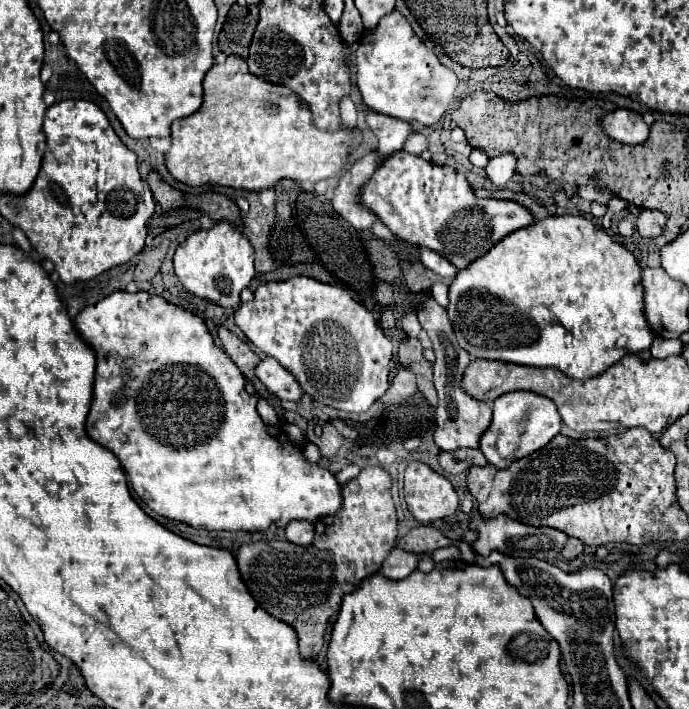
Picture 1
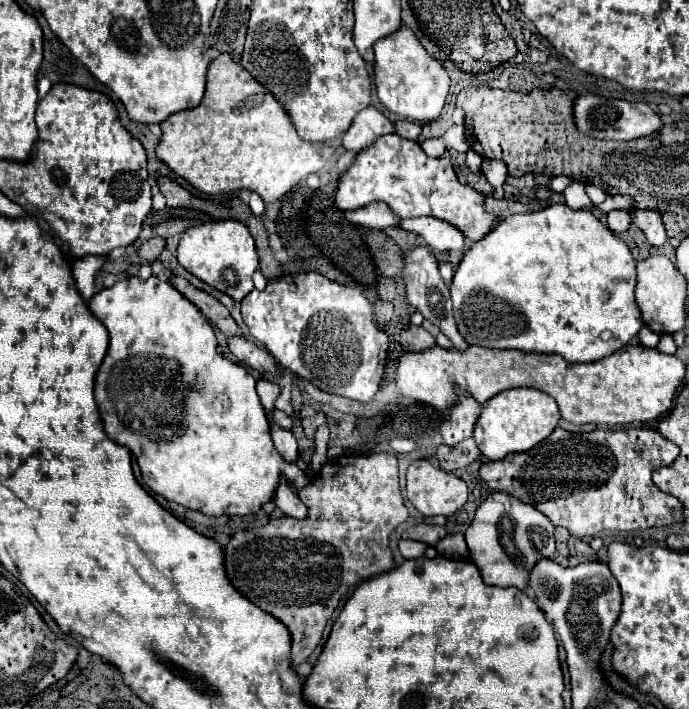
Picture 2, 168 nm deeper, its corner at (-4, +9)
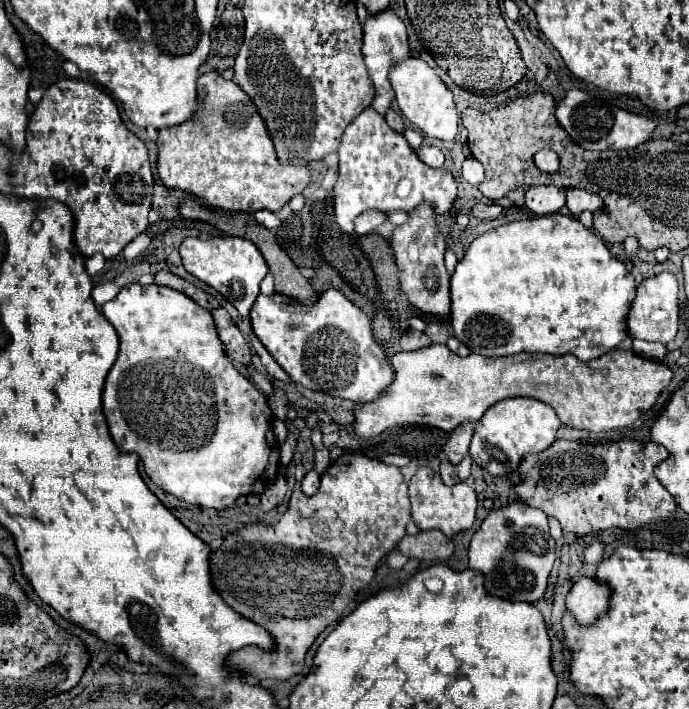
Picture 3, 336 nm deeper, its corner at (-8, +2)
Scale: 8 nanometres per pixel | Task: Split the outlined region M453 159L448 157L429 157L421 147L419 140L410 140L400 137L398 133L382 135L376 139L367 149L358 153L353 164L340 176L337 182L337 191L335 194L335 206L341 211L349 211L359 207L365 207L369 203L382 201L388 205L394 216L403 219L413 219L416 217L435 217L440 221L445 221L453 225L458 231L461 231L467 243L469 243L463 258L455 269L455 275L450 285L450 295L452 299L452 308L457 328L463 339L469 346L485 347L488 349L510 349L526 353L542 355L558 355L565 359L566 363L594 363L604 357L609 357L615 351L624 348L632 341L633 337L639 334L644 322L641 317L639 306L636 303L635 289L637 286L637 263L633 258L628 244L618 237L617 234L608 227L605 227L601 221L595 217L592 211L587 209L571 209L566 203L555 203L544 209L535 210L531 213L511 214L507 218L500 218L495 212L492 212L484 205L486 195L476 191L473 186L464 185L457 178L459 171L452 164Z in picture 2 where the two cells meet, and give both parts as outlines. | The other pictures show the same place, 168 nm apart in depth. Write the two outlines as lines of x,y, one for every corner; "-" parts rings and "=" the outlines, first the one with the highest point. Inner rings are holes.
396,132
382,135
358,153
353,164
340,176
335,206
345,212
382,201
400,220
435,217
461,231
467,243
481,242
501,218
486,208
485,194
459,182
459,171
454,168
452,160
444,156
427,156
419,140
400,137
=
555,203
544,209
531,213
511,214
502,218
500,223
491,231
490,235
481,239
481,242
469,243
463,258
455,269
455,275
450,285
452,308
457,328
469,346
485,347
488,349
510,349
526,353
542,355
558,355
566,363
594,363
604,357
609,357
615,351
624,348
639,334
644,322
639,306
636,303
635,289
637,286
637,263
633,258
628,244
617,234
595,217
587,209
571,209
566,203

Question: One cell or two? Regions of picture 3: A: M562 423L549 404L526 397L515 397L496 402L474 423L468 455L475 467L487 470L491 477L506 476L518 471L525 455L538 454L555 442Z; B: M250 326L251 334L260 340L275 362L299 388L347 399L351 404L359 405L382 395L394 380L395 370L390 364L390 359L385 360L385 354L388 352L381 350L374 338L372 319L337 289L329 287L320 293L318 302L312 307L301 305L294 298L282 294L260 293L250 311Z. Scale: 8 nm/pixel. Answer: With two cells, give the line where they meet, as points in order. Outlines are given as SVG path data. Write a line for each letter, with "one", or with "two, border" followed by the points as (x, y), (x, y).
A: one
B: one

